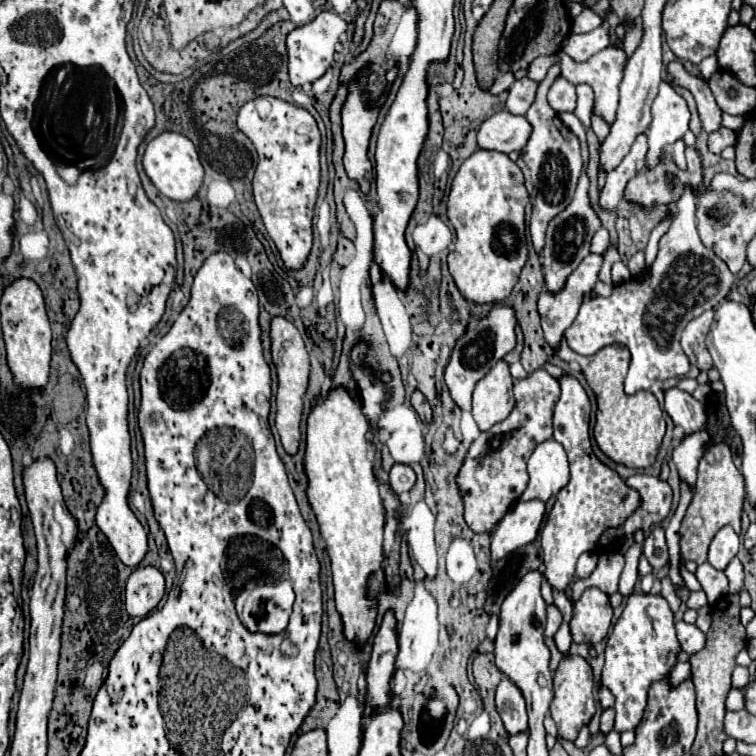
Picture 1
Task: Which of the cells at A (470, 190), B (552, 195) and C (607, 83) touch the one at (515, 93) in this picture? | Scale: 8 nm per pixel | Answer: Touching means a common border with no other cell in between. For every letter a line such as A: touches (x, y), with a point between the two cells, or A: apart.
A: apart
B: touches (534, 98)
C: touches (532, 79)

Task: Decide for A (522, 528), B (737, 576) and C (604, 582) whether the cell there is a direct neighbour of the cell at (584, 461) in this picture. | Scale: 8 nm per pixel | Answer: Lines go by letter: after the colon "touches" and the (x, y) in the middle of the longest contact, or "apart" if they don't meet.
A: touches (541, 525)
B: apart
C: touches (607, 551)

